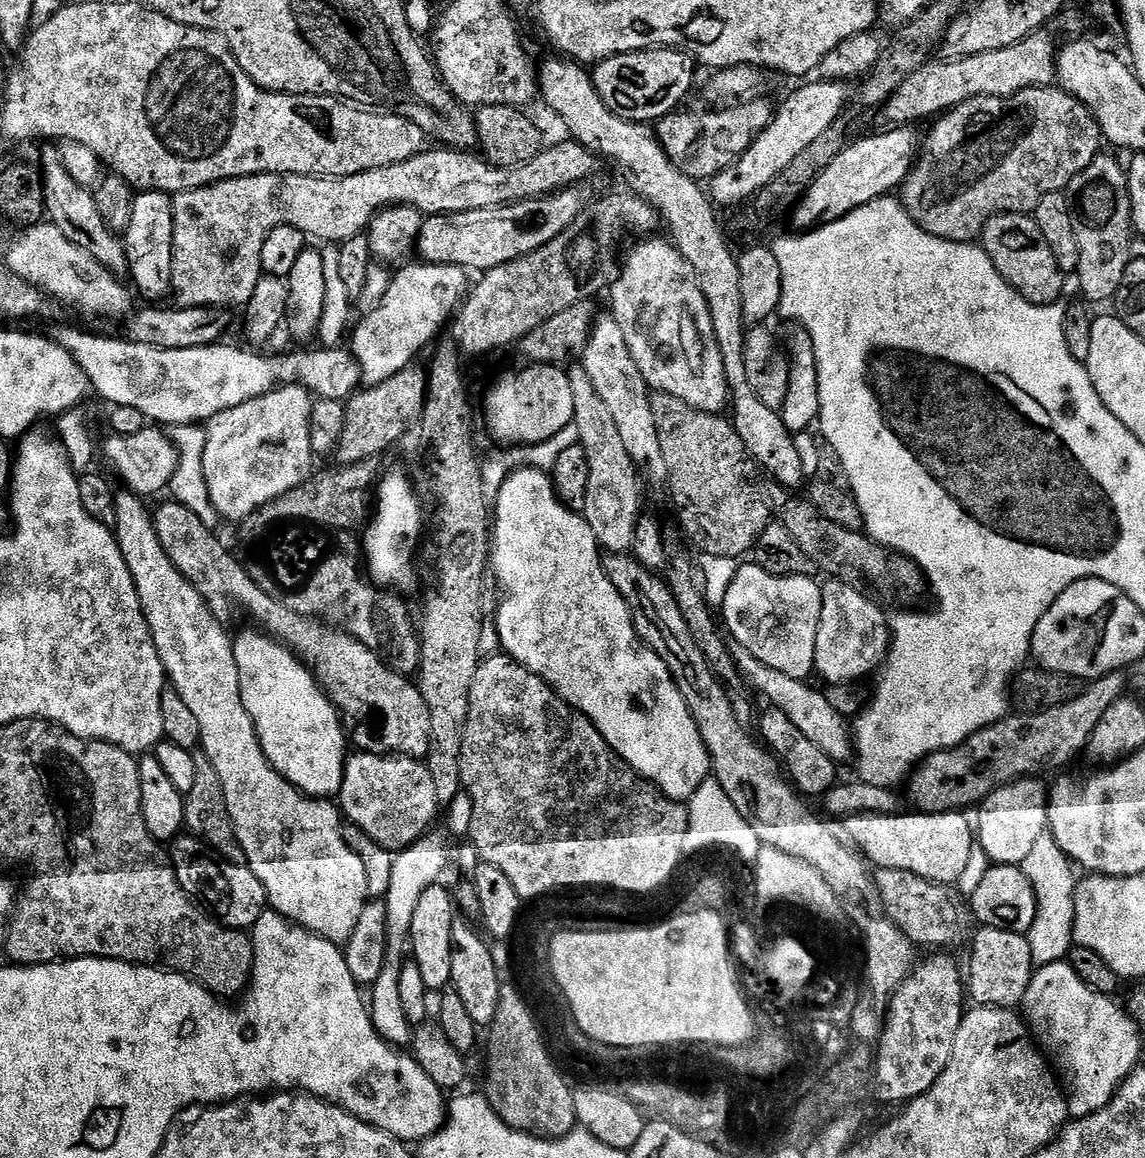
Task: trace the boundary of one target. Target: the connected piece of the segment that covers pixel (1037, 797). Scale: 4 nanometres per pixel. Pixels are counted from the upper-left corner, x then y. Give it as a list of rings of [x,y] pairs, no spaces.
[[[1039,779],[1015,780],[994,790],[979,805],[978,848],[989,856],[992,864],[1020,866],[1048,827],[1049,793],[1039,784]]]

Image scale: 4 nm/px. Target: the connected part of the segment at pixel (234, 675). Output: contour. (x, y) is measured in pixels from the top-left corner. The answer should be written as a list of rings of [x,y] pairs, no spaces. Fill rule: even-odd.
[[[135,494],[127,495],[115,497],[114,535],[136,583],[138,598],[160,651],[167,679],[186,702],[186,706],[190,706],[190,714],[198,718],[199,747],[204,748],[212,763],[209,764],[211,771],[220,780],[230,828],[233,833],[236,831],[236,840],[248,859],[245,860],[246,866],[266,890],[271,911],[315,936],[326,938],[329,944],[347,945],[370,897],[366,866],[344,840],[341,809],[331,799],[305,796],[280,771],[272,767],[260,745],[256,727],[248,713],[248,705],[240,693],[238,666],[232,649],[234,640],[231,635],[228,637],[229,629],[216,619],[199,590],[167,556],[153,528],[153,513],[144,505],[147,503]]]

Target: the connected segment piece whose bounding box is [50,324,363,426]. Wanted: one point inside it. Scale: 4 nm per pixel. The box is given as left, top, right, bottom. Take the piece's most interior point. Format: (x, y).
(191, 386)

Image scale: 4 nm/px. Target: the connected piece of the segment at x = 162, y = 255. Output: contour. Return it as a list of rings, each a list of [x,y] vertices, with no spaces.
[[[141,191],[133,202],[133,212],[127,231],[123,233],[124,248],[128,251],[130,276],[136,279],[134,288],[145,296],[145,301],[160,302],[164,295],[172,292],[172,247],[174,246],[174,214],[172,213],[172,196],[166,192]]]

